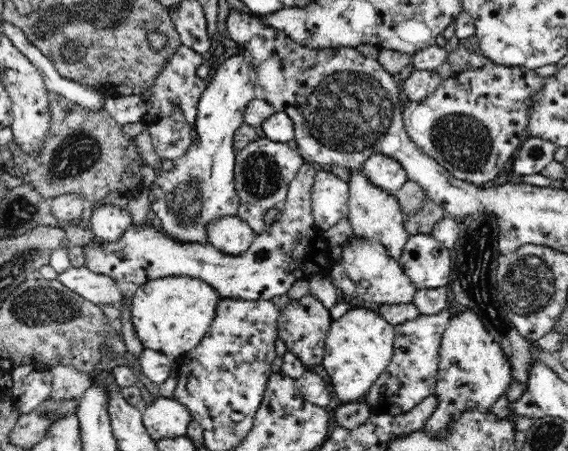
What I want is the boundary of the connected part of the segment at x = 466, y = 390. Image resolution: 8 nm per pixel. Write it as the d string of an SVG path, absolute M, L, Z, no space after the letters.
M467 308L453 314L443 332L439 350L439 366L435 395L439 404L429 420L423 424L423 431L431 435L446 435L450 420L458 413L477 407L490 411L495 401L513 384L511 365L500 344L494 341L491 333L482 324L477 314Z

